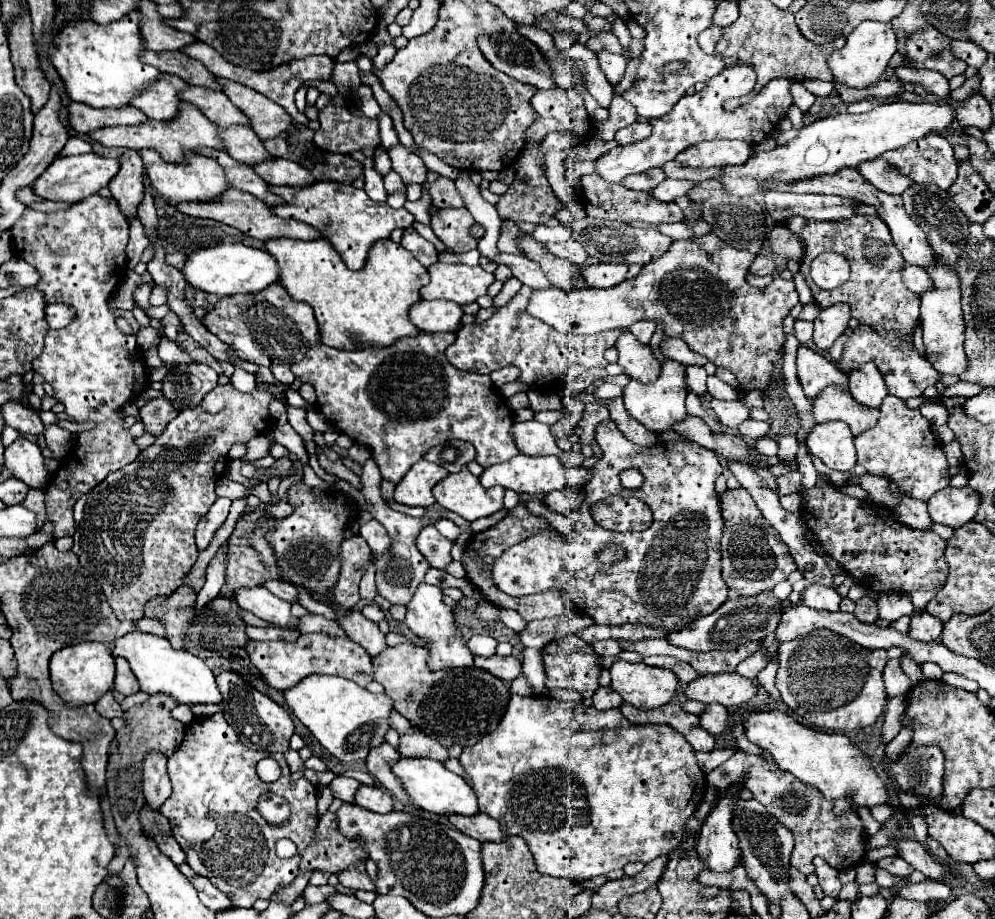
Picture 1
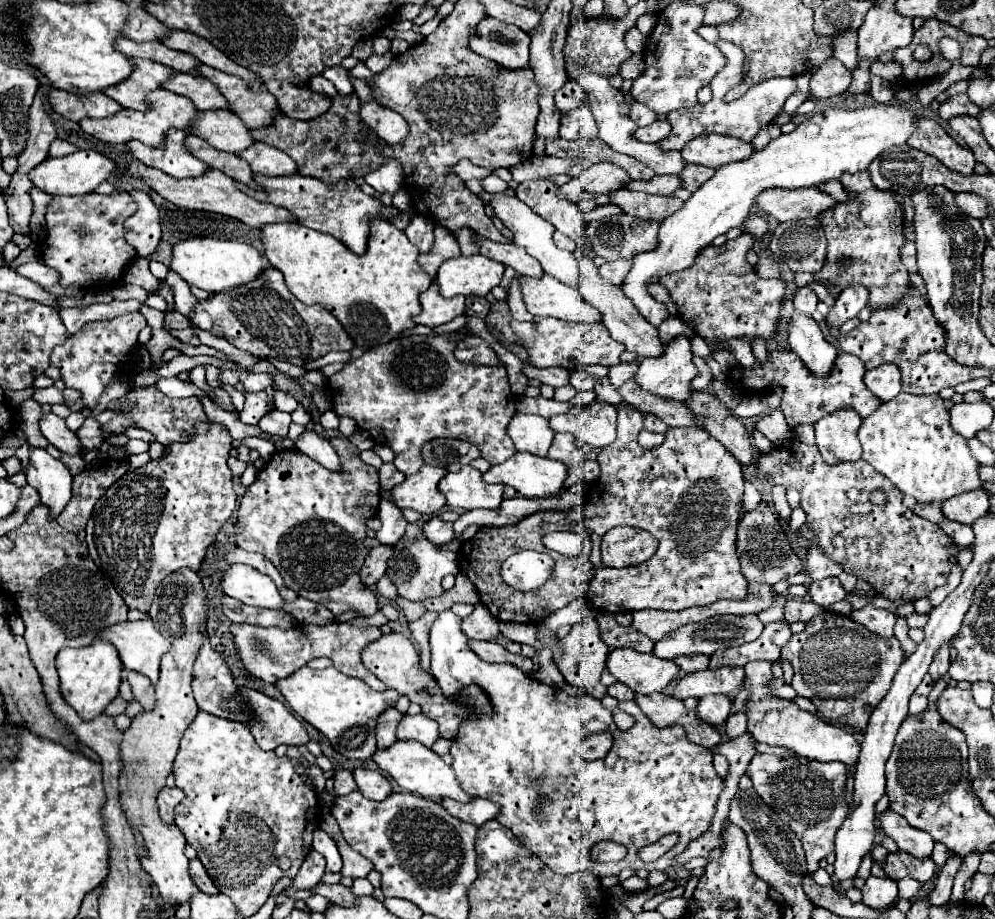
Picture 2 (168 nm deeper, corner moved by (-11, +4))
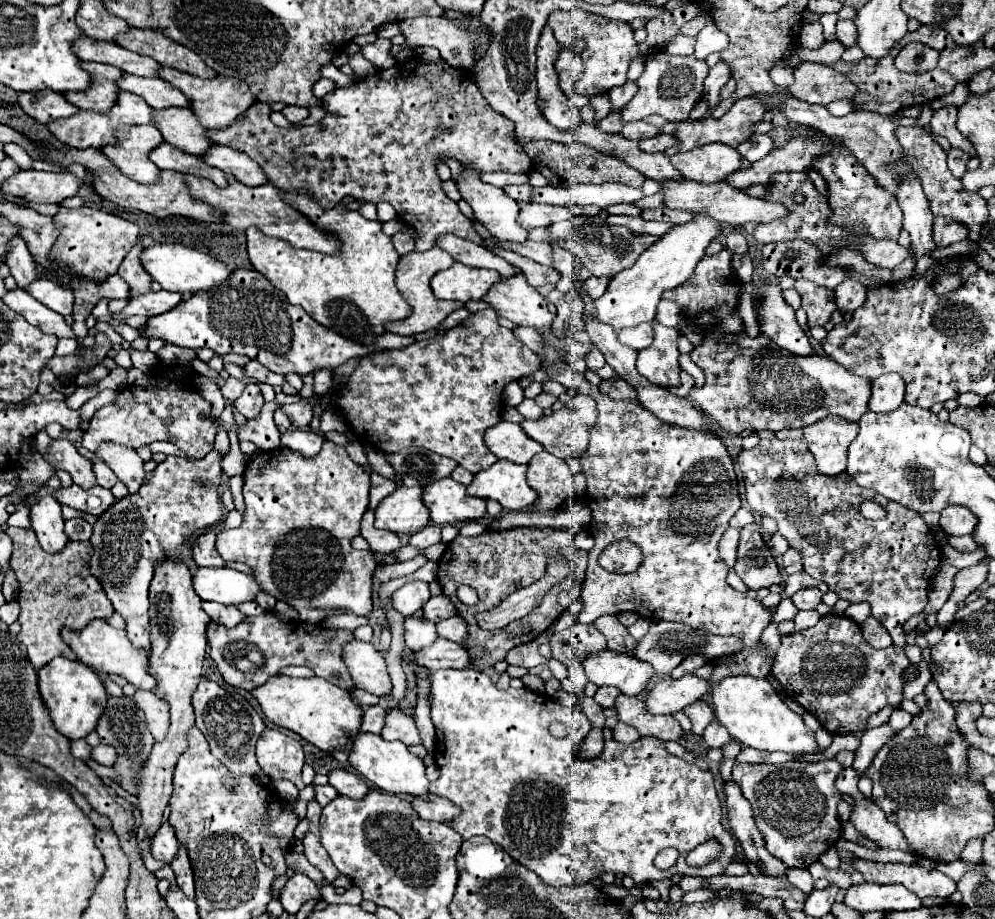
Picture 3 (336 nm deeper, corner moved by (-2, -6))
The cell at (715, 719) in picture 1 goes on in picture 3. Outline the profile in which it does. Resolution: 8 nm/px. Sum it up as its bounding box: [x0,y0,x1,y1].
[684,701,714,735]

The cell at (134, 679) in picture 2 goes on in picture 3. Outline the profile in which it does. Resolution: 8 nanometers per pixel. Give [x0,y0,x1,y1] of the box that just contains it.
[132,691,168,741]

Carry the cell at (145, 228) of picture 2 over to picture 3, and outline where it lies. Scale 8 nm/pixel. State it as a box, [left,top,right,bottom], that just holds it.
[118,235,152,295]

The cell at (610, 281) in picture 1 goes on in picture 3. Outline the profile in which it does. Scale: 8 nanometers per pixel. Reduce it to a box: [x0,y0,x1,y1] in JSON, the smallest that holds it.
[584,275,610,299]

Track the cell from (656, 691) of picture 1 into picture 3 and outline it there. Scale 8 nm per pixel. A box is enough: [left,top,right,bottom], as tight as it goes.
[582,649,654,695]

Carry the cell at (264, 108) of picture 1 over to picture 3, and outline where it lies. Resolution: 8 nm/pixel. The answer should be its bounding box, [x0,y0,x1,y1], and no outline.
[160,67,256,129]

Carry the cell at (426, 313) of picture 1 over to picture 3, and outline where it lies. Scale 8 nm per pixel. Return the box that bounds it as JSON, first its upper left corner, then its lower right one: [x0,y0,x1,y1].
[386,247,460,335]

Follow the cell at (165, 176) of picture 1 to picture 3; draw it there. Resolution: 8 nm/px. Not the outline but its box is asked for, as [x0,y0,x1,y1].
[102,125,164,183]

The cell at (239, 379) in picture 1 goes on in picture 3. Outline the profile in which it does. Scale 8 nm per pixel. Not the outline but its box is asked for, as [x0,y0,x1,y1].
[234,383,264,419]

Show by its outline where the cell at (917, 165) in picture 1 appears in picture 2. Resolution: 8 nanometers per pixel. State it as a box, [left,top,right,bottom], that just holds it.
[907,119,977,175]

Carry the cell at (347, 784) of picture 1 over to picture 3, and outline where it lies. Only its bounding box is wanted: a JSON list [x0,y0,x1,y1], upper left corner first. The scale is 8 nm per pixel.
[316,785,338,807]

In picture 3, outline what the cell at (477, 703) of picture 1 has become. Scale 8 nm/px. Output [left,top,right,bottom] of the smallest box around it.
[344,641,392,697]

